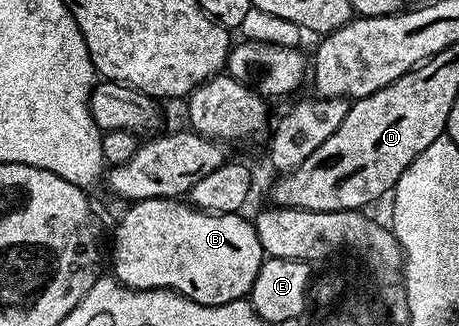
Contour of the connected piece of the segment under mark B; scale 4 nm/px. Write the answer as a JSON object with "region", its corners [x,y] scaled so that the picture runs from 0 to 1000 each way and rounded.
{"region":[[[305,610],[288,620],[279,635],[285,638],[270,653],[268,675],[261,678],[259,699],[251,709],[251,761],[242,770],[242,807],[251,816],[248,853],[257,856],[268,877],[285,880],[294,893],[327,893],[331,887],[383,893],[388,905],[401,905],[405,917],[418,917],[438,936],[455,936],[458,942],[490,936],[499,923],[516,923],[545,908],[547,877],[577,791],[569,739],[562,736],[562,721],[556,712],[553,681],[545,669],[527,672],[532,663],[521,653],[499,660],[453,653],[418,635],[414,620],[392,617],[390,610]]]}

